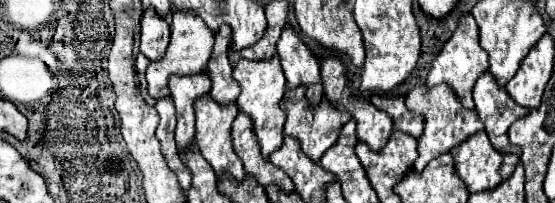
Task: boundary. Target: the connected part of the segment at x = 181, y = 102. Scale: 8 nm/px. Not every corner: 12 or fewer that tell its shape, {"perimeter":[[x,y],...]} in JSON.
{"perimeter":[[172,76],[168,88],[176,106],[176,144],[194,136],[194,100],[212,82],[200,76]]}

